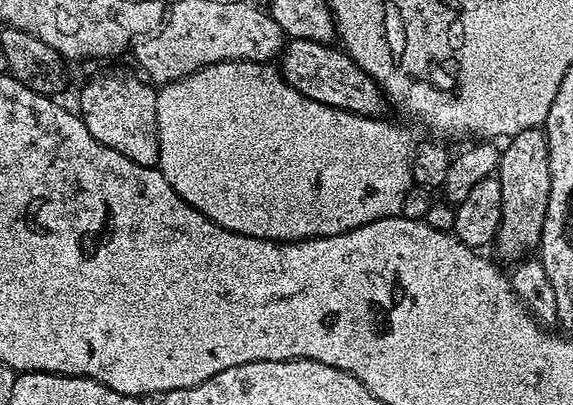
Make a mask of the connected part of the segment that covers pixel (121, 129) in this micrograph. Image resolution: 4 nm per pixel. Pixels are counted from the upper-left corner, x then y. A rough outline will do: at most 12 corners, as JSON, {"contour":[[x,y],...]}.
{"contour":[[117,72],[87,81],[79,115],[139,166],[159,158],[158,89]]}

